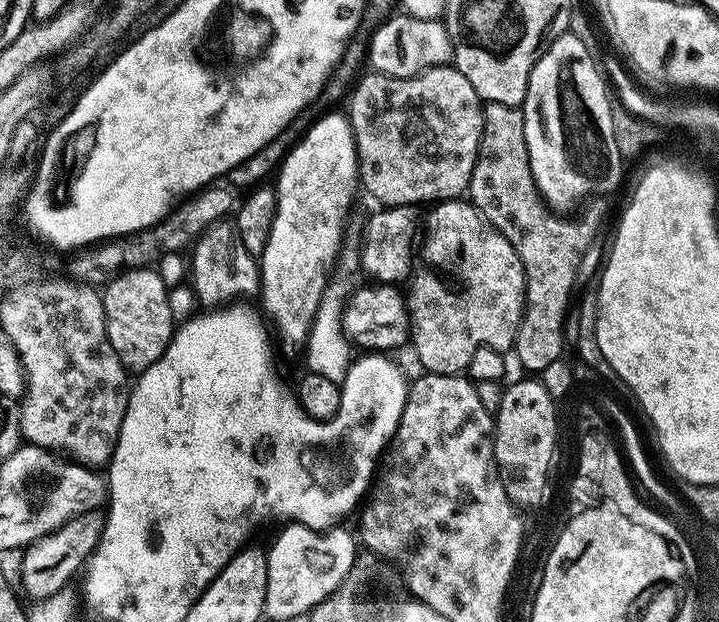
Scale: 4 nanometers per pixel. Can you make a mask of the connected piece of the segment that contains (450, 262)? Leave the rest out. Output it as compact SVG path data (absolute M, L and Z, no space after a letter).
M467 199L441 200L431 211L432 210L433 212L430 213L429 216L426 216L426 232L428 228L428 237L426 237L425 240L423 237L422 243L419 245L418 263L415 265L410 277L412 289L407 289L406 292L408 314L412 321L410 344L411 347L416 347L416 356L420 359L420 364L424 367L421 369L423 369L425 373L433 372L434 374L442 374L443 376L454 376L463 373L465 369L467 369L474 350L482 347L508 350L515 345L516 331L518 330L520 319L524 313L524 271L522 270L522 262L518 258L514 246L510 246L510 242L506 242L504 235L502 235L493 224L489 224L488 221L480 215L480 211Z

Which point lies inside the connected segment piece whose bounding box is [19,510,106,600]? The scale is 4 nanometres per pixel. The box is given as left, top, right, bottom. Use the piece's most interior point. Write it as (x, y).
(46, 565)

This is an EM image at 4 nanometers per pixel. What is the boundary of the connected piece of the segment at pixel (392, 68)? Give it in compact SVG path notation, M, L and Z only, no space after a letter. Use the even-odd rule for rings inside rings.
M396 14L372 36L367 63L387 76L416 76L427 68L443 68L453 63L452 39L440 20Z

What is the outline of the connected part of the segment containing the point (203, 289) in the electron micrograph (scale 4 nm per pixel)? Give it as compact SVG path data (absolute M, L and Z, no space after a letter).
M225 218L214 222L204 231L191 249L190 284L204 306L224 306L237 298L260 291L260 269L257 257L251 256L242 246L240 235L236 233L235 223Z

